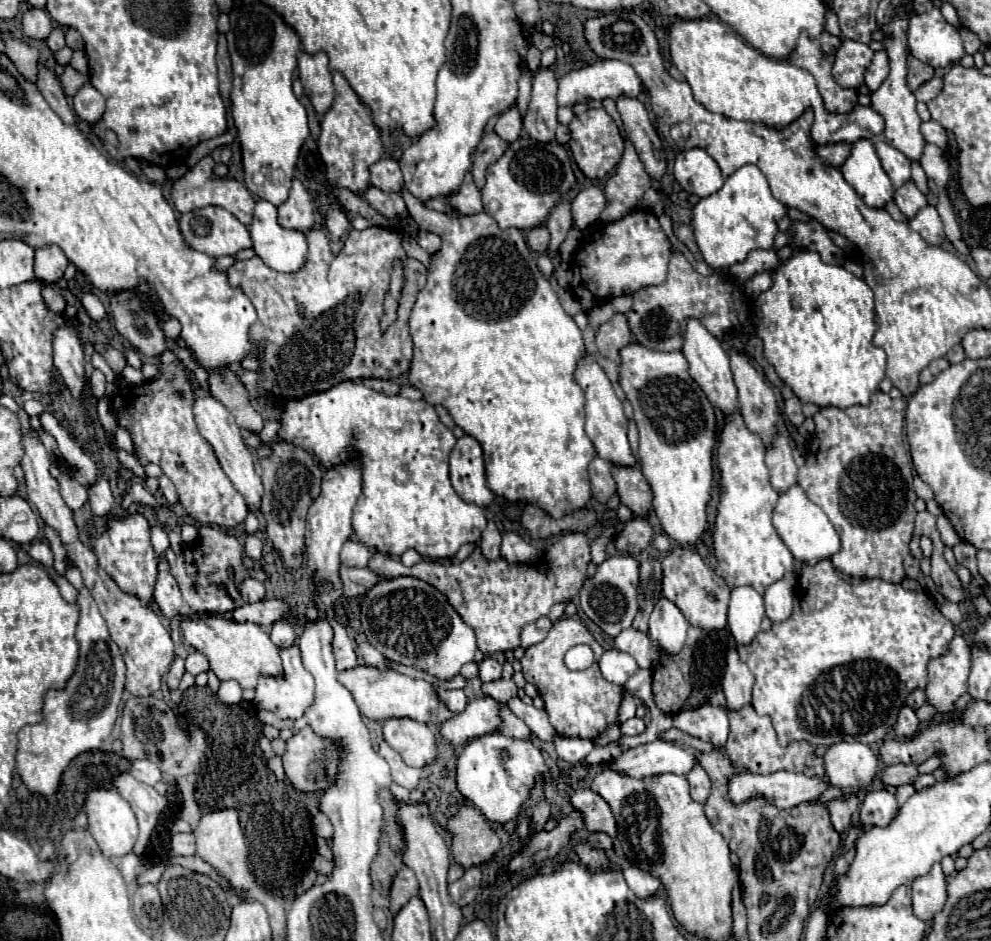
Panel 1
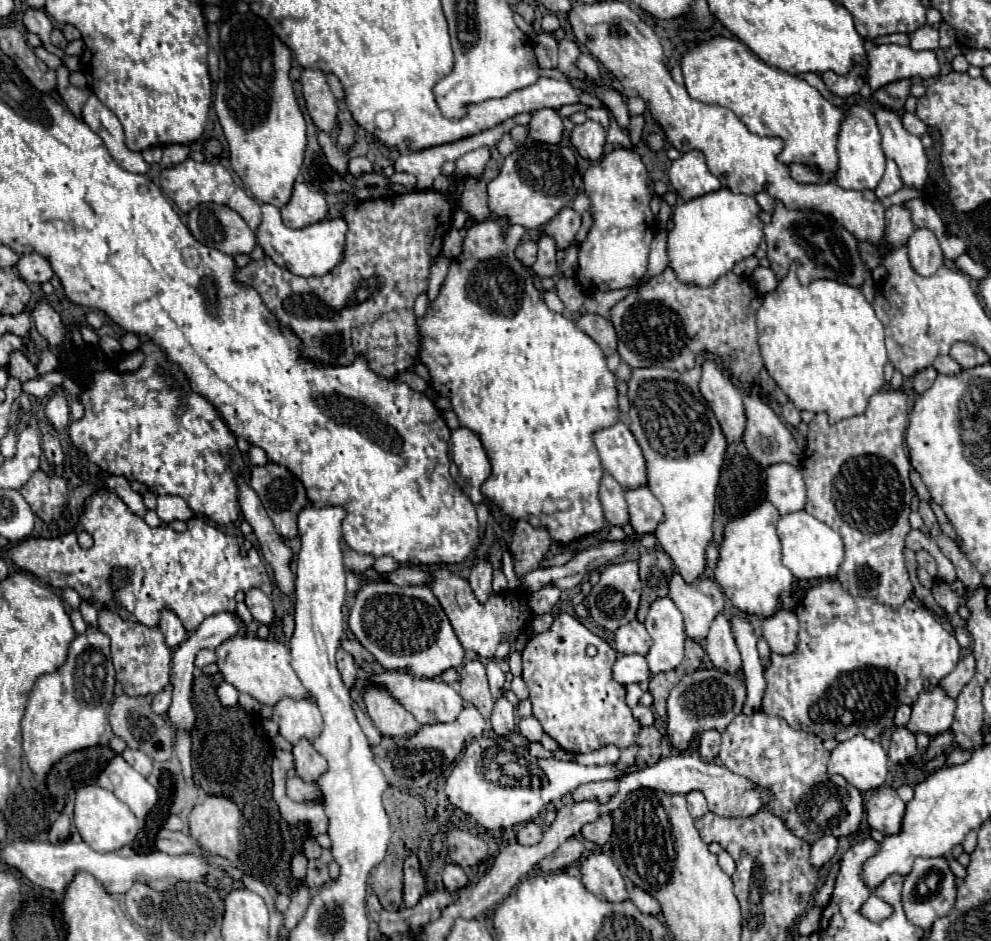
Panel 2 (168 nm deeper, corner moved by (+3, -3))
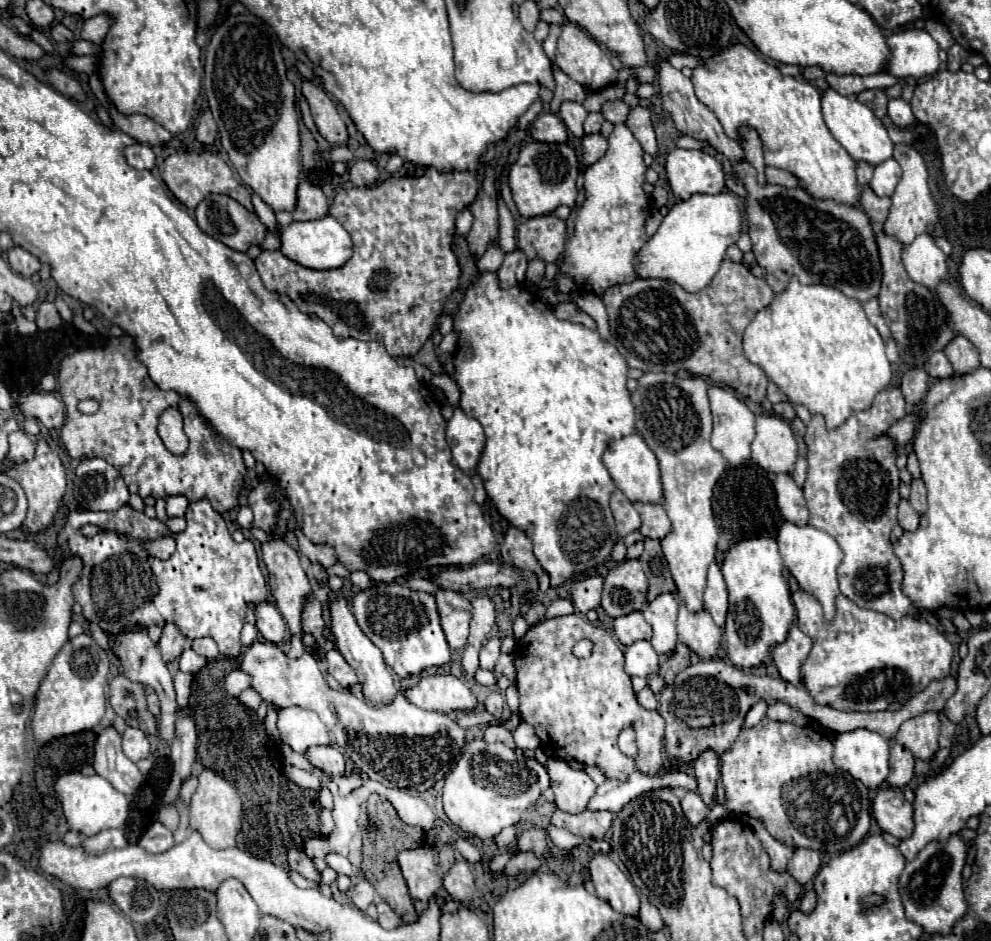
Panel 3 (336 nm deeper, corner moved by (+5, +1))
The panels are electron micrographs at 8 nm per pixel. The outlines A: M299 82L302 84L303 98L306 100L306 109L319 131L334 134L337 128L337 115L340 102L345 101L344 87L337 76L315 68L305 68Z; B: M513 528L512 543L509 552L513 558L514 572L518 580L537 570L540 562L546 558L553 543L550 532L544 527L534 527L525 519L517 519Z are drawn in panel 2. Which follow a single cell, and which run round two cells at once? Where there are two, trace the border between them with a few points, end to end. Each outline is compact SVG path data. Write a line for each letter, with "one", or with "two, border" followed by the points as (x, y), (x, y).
A: two, border (327, 73), (327, 84), (333, 96), (339, 102)
B: one

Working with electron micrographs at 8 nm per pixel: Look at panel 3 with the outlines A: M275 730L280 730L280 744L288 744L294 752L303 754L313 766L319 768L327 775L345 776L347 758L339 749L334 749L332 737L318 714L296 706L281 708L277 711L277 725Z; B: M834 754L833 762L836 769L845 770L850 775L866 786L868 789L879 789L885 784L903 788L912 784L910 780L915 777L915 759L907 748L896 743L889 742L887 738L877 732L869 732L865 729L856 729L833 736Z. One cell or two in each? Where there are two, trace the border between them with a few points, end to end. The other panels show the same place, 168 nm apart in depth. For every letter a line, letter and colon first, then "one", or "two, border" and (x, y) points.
A: two, border (332, 744), (311, 746), (305, 754)
B: two, border (891, 742), (888, 763), (886, 783)

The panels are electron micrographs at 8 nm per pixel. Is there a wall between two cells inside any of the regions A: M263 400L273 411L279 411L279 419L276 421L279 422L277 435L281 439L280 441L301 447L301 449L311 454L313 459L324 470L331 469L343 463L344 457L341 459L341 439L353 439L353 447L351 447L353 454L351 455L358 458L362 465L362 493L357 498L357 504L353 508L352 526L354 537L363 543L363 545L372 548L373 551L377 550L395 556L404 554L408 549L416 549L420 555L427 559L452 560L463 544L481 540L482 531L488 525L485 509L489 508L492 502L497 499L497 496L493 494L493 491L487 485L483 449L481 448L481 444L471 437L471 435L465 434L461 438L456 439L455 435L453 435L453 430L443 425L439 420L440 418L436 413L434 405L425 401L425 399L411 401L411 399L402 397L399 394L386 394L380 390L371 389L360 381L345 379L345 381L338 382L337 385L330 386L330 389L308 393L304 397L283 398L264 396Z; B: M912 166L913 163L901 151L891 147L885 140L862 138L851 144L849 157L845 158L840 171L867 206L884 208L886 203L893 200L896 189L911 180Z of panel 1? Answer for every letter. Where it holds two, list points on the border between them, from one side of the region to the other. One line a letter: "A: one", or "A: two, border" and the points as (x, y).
A: two, border (456, 439), (448, 454), (450, 482), (454, 490), (466, 502), (473, 502), (484, 510)
B: two, border (875, 139), (874, 148), (876, 155), (882, 169), (895, 189)

